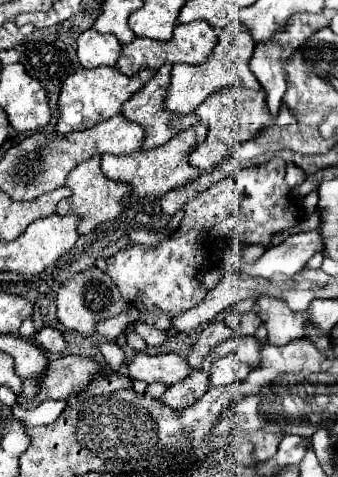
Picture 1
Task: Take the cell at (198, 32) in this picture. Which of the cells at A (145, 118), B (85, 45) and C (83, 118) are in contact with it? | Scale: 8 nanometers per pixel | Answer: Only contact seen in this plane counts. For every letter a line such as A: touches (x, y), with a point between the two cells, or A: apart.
A: touches (162, 65)
B: touches (118, 55)
C: touches (135, 72)

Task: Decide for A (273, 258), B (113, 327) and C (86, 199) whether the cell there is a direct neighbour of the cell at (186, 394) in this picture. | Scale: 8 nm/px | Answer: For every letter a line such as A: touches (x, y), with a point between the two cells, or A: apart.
A: apart
B: apart
C: apart

